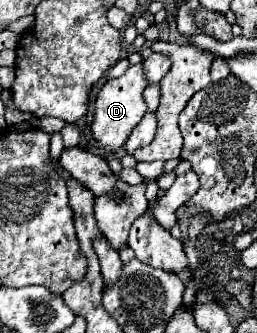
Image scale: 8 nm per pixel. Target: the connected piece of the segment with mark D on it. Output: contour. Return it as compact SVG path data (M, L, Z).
M142 63L130 65L122 77L108 79L104 83L104 87L100 89L100 93L96 97L96 113L94 113L94 123L92 123L94 139L100 143L102 149L114 151L120 145L124 145L126 139L130 137L132 129L140 123L140 119L148 111L148 105L142 97L142 91L146 89L146 85L148 85L148 79L144 75Z

